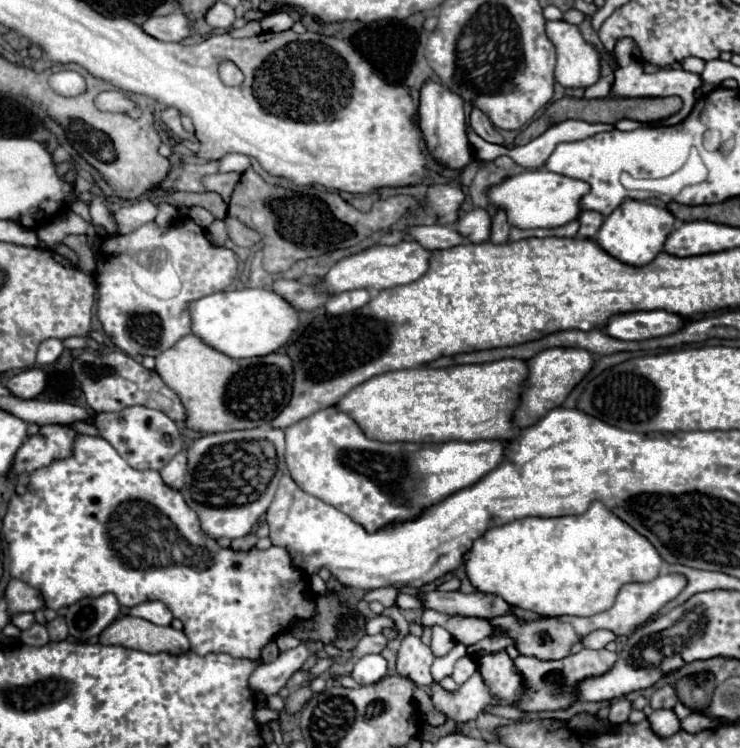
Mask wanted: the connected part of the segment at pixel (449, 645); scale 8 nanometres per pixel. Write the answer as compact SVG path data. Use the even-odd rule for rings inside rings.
M433 627L433 641L431 641L431 651L433 651L433 655L435 657L443 657L443 655L447 655L453 647L455 647L455 639L453 639L453 635L447 631L447 629L443 629L443 627Z

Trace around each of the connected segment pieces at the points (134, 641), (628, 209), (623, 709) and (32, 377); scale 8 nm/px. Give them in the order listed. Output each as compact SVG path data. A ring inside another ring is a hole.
M125 615L119 621L111 623L101 635L99 643L103 645L123 645L127 649L137 649L145 653L171 653L179 655L189 651L189 641L183 631L173 627L159 627L151 621Z
M627 199L603 221L595 241L603 251L607 251L611 257L619 259L621 263L641 267L651 263L655 255L663 251L665 239L673 231L673 223L675 223L675 217L665 207Z
M621 697L621 699L617 699L617 703L613 703L613 705L611 705L609 721L611 721L613 725L619 725L619 723L627 721L629 711L631 711L631 701L629 701L629 699L625 699L625 697Z
M39 369L21 371L7 381L7 389L19 399L35 399L45 389L45 373Z

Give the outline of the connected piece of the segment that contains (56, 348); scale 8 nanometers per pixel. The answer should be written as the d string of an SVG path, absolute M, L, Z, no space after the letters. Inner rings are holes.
M45 339L37 349L37 363L39 365L55 363L61 353L63 353L63 343L59 339Z

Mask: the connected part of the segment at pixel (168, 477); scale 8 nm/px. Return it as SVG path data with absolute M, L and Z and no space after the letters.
M181 451L159 473L161 473L161 479L163 479L165 485L169 485L171 489L177 489L179 491L183 487L185 469L187 469L187 457L185 457L185 451Z

